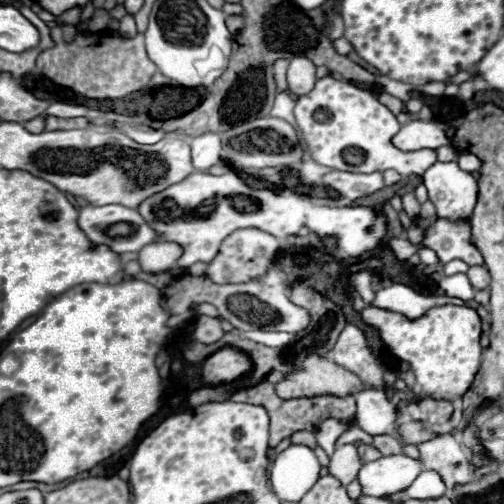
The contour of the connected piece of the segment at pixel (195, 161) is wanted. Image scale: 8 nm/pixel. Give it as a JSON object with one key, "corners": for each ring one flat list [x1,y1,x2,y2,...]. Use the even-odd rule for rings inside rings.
{"corners":[[204,133,192,139,192,165,196,171,208,171,220,161,222,143,216,133]]}

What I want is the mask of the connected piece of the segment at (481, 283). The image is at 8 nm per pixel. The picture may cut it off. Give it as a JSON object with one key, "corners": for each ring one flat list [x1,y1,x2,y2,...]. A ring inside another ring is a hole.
{"corners":[[484,265,470,267,466,275,468,275,474,289,486,289,490,285,490,273,488,273,488,269]]}

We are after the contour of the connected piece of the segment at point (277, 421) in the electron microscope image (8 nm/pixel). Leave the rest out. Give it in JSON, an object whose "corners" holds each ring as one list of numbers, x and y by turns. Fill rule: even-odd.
{"corners":[[262,381,254,387,248,389,240,389,236,393,230,395,230,401,242,401,242,403,252,403,252,405,264,405,268,409,270,415,270,447,276,447,284,437,290,437,292,433,300,431,300,429,308,429,308,431,316,431,316,427,320,427,320,423,328,417,340,419,344,423,352,423,354,415,356,415,356,403,354,397,332,397,332,395,320,395,320,397,302,397,302,399,280,399,274,391,274,385,270,385,268,381]]}

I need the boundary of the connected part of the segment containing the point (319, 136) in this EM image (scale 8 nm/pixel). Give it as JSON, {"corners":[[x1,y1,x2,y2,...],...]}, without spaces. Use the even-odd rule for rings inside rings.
{"corners":[[332,75,320,79,310,93,296,99,294,115,302,131,302,137,308,143,312,159,330,169,354,171,354,173,396,169,400,175,408,177,408,175,422,175,430,165,438,161,434,149,410,151,410,153,402,153,400,149,396,149,390,143,390,139,400,129,396,117,368,89,356,87,354,83,336,79],[350,147,360,149,362,153,344,153,344,149]]}

